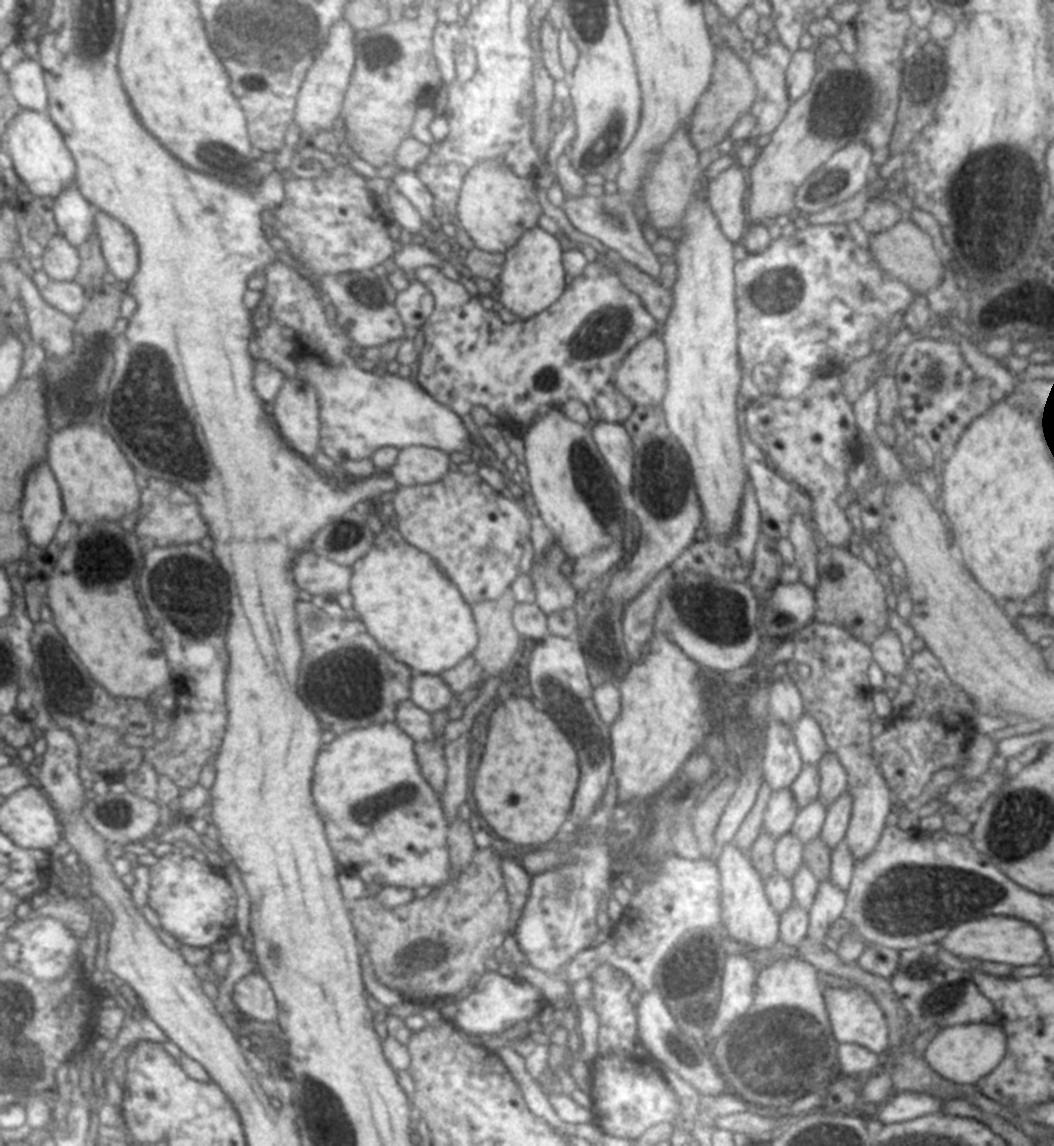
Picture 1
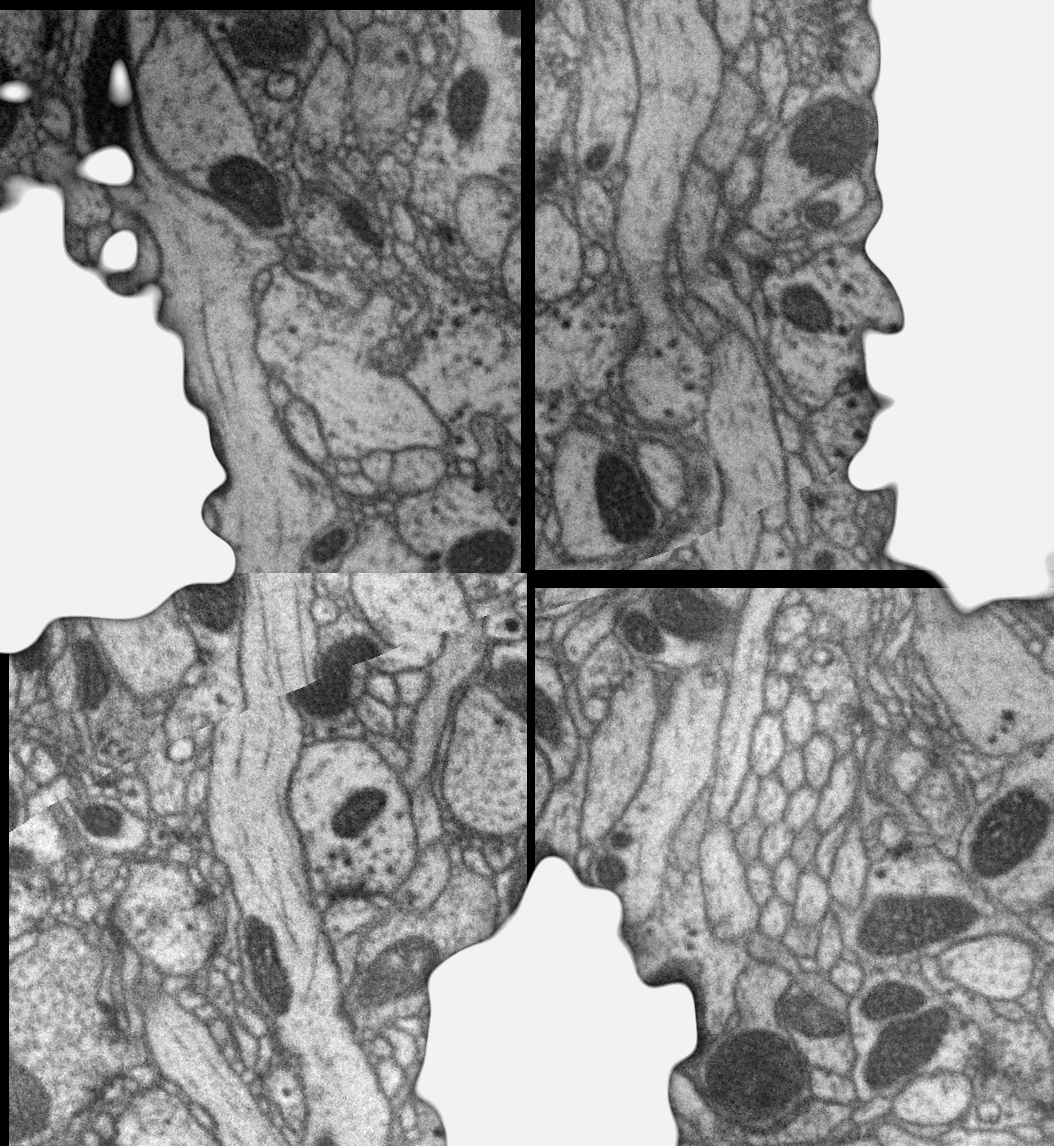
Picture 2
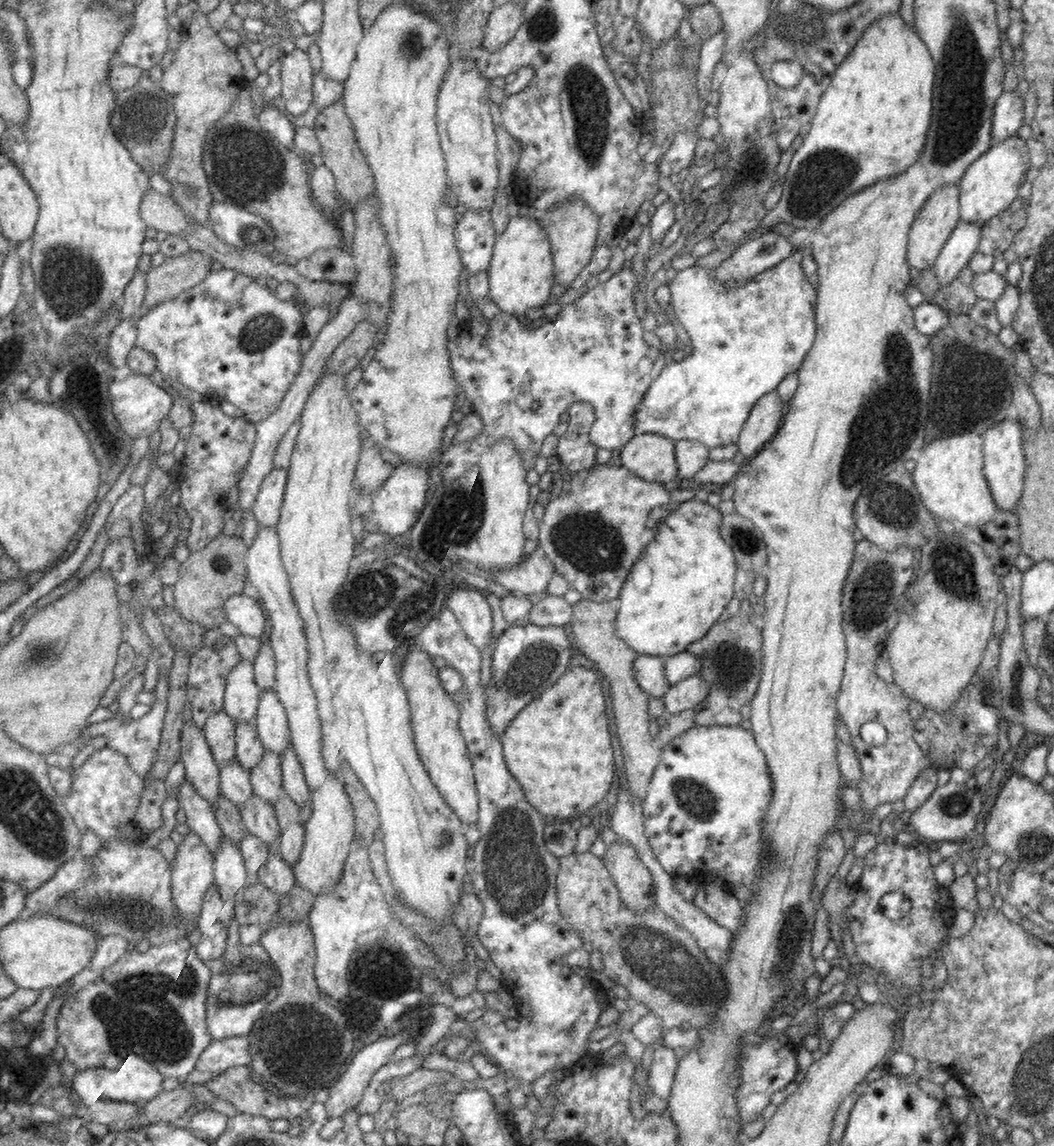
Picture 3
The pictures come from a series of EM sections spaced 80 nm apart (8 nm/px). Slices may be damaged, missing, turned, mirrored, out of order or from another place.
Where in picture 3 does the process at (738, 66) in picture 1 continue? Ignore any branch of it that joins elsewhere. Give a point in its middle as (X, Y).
(354, 179)

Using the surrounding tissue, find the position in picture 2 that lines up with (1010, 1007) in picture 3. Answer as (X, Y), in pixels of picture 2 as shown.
(42, 1022)

